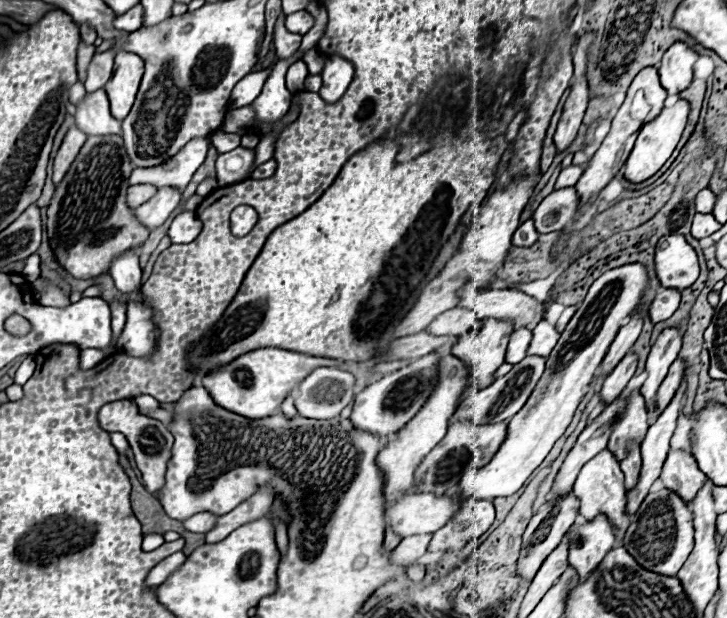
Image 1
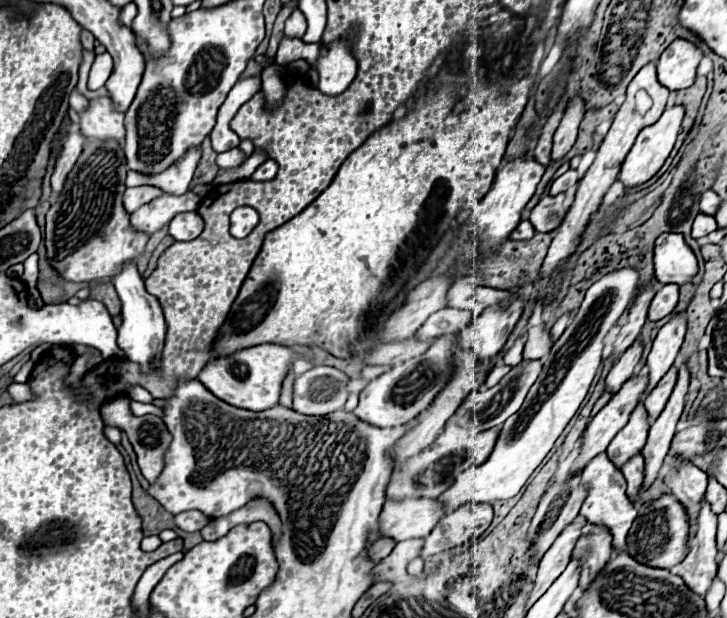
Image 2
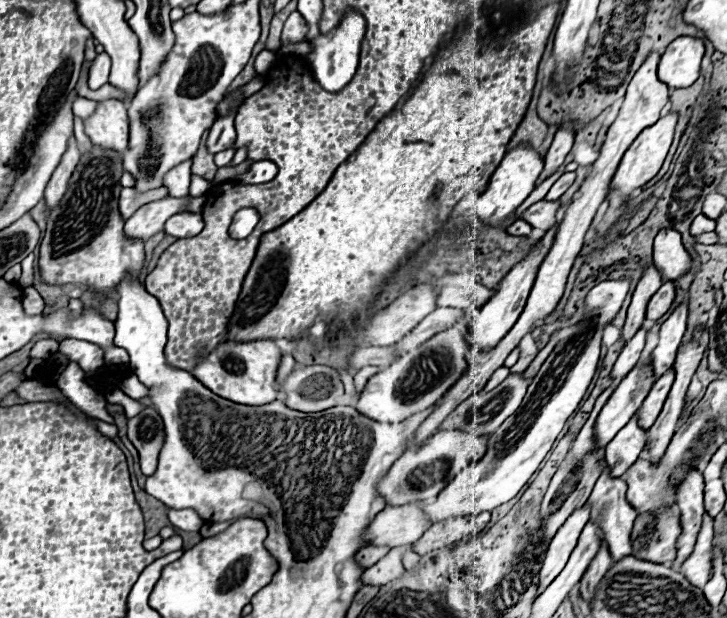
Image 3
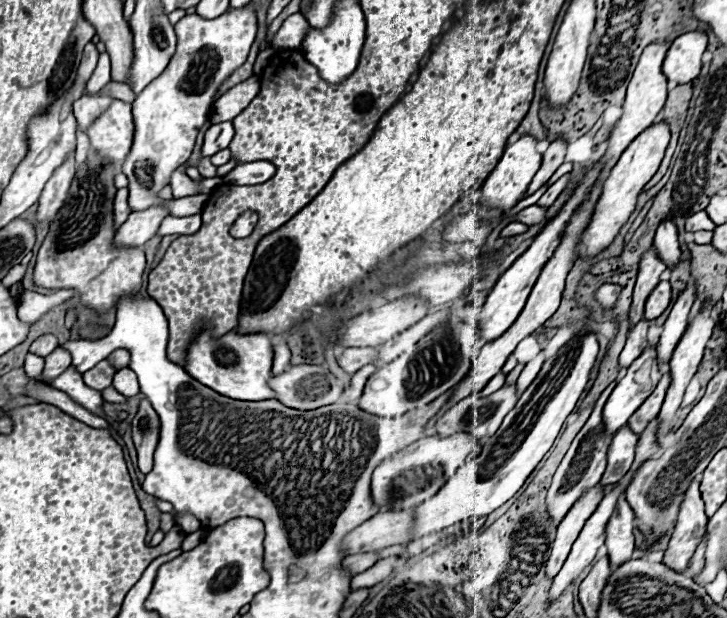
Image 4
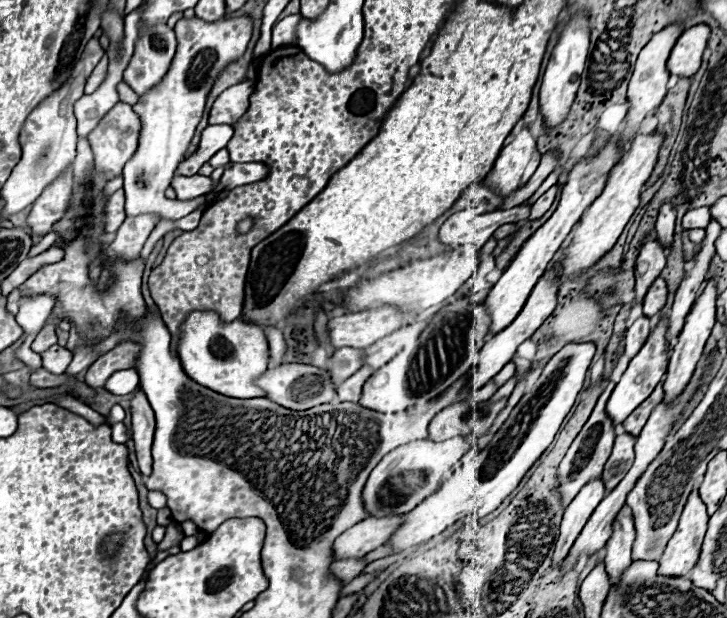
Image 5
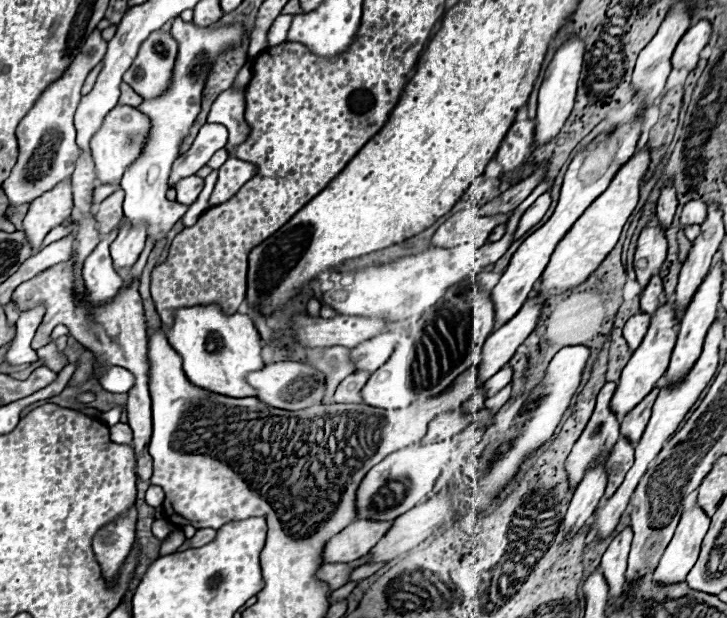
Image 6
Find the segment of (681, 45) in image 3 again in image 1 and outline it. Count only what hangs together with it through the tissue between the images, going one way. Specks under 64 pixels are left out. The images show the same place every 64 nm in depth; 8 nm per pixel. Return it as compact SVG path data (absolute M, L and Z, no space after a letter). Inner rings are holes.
M684 42L672 44L660 62L660 82L668 94L680 94L692 82L692 66L698 54L690 50Z

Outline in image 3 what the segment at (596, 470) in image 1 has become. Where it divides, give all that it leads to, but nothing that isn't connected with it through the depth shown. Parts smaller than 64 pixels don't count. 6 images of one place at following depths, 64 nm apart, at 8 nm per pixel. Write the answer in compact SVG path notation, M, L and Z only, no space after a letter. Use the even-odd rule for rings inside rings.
M600 460L602 464L602 474L594 484L594 490L588 498L588 506L590 506L590 520L596 520L596 524L604 530L604 538L608 542L612 560L618 562L624 556L630 556L632 546L630 546L630 530L634 524L634 518L638 516L638 512L628 504L626 500L626 482L622 478L612 478L610 476L610 468L606 464L606 460Z

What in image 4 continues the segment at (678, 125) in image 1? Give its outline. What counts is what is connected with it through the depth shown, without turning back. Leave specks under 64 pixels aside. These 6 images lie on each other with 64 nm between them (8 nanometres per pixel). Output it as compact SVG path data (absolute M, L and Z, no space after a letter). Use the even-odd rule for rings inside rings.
M658 122L652 128L646 128L640 136L636 136L636 140L632 140L632 144L624 150L624 154L620 156L618 164L612 168L610 176L604 182L604 192L594 208L592 220L586 226L584 234L582 234L582 246L580 246L580 256L592 258L596 256L600 250L604 250L614 236L618 234L618 230L622 228L622 224L628 220L628 216L634 212L636 206L636 196L642 192L644 184L658 172L658 166L664 158L666 146L670 142L670 124L668 122Z

